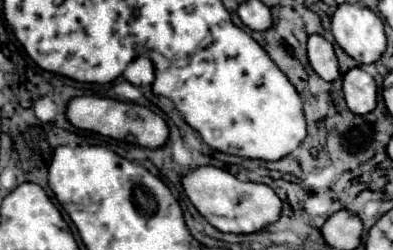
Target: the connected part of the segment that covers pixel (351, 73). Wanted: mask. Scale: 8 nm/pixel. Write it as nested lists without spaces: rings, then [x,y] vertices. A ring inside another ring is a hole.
[[[359,67],[349,69],[343,75],[345,103],[355,115],[367,115],[377,105],[377,85],[369,73]]]

